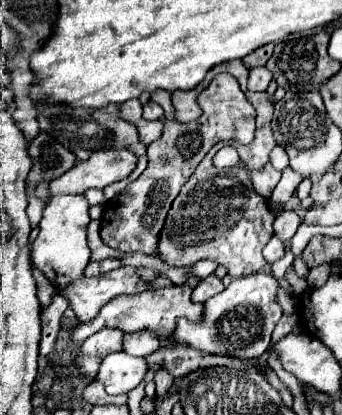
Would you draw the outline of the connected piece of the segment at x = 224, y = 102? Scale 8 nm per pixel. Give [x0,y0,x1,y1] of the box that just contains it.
[100,73,256,255]

